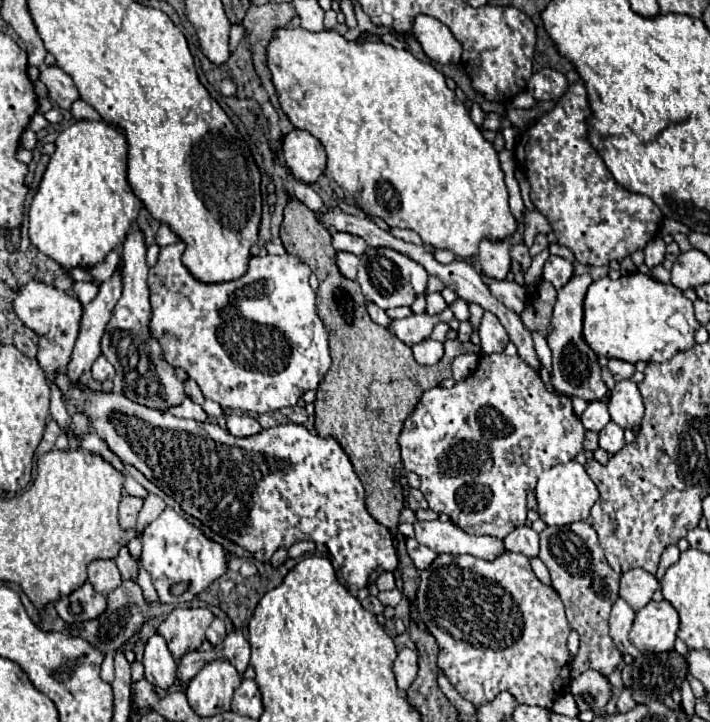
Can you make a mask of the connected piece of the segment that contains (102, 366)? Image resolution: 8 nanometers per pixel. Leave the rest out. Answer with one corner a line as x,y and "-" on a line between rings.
99,356
91,368
91,376
97,382
105,382
105,380
113,380
115,378
115,368
111,366
111,362
105,356

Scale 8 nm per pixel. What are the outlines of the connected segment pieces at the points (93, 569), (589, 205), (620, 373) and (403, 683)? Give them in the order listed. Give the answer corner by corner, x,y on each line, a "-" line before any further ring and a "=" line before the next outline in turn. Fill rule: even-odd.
93,560
89,564
89,582
99,594
109,594
117,586
121,586
123,578
117,570
115,560
=
577,80
559,98
555,108
545,112
525,132
525,136
517,144
515,156
531,184
531,202
549,220
551,230
557,236
557,242
561,246
567,246
577,262
589,266
603,266
609,264
611,260
621,262
625,256
631,256
635,250
643,250
645,244
657,236
663,214
649,196
629,192
615,182
603,158
597,154
597,150
591,146
587,138
587,116
589,116
587,90
585,84
=
609,360
607,368
611,370
615,382
621,382
621,380
629,380
635,372
635,366
629,364
629,362
623,362
623,360
=
411,648
399,650
399,656
397,656
395,666
393,666
393,672
395,672
397,688
405,692
413,684
413,680
417,676
417,652
411,650

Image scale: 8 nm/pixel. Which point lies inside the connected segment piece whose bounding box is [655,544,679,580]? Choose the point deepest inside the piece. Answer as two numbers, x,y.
671,555

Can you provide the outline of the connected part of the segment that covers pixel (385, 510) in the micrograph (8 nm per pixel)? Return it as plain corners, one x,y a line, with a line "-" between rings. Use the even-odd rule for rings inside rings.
289,196
289,202
285,206
285,218
279,230
279,236
283,240
283,246
289,254
299,256
309,268
317,274
319,278
319,290
317,290
317,310
319,318
323,320
327,332
329,332
329,348
331,348
331,368
327,370
323,382
317,388
317,398
315,398
315,430
319,436
333,436
341,448
347,452
359,480
363,482
365,488
365,504
367,510
377,522
387,526
389,530
397,530
399,524
399,514
403,510
403,496
401,496
401,486
399,486
399,474
403,472
403,462
399,456
399,442
397,434
401,432
401,426
405,418
411,414
413,406
419,402
421,394
433,386
437,386
443,378
451,378
451,362
457,354
465,352
479,352
479,346
467,342
461,344
459,340
447,340
447,350
445,356
439,360
435,366
421,366
415,358
413,352
407,344
403,344
397,336
393,336
387,328
375,324
369,318
365,298
361,298
361,288
357,282
347,280
337,264
335,264
335,250
331,256
331,234
329,230
315,220
315,214
297,198

